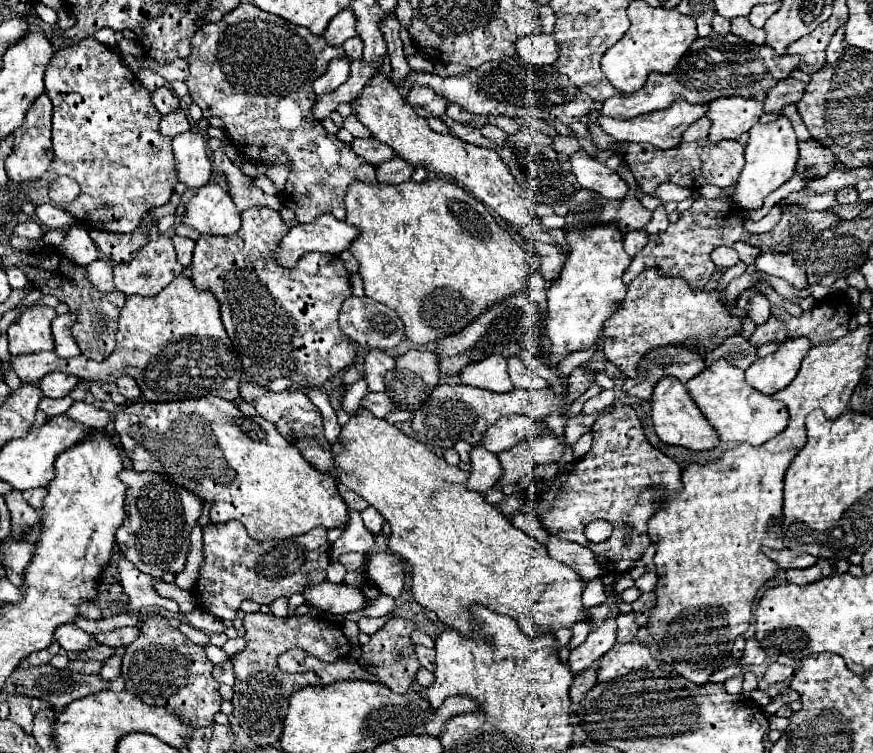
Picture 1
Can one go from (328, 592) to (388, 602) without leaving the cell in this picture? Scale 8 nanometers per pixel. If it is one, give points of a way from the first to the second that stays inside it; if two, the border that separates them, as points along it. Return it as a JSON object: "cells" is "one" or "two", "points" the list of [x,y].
{"cells":"two","points":[[348,617],[350,613],[357,613],[358,611],[363,611],[369,605],[369,601]]}

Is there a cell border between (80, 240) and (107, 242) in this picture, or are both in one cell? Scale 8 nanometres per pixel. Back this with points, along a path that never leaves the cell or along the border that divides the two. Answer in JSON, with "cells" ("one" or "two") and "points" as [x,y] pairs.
{"cells":"two","points":[[89,229],[90,237],[92,238],[92,241],[94,241],[94,243],[96,244],[96,247],[98,247],[99,252],[101,253],[101,257]]}

